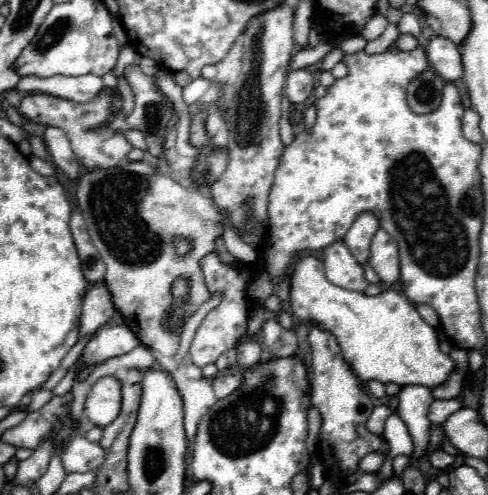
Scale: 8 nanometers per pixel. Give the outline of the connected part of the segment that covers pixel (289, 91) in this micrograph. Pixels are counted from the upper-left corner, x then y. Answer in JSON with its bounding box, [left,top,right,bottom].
[286,70,314,104]

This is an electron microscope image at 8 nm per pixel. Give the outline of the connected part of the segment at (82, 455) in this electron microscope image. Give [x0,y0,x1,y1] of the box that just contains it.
[60,436,106,474]

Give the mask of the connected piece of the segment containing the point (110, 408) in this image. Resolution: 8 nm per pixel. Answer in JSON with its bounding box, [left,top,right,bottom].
[84,376,120,428]

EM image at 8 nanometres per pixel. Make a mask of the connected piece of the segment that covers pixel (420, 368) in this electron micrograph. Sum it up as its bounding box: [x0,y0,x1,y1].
[290,256,454,388]

